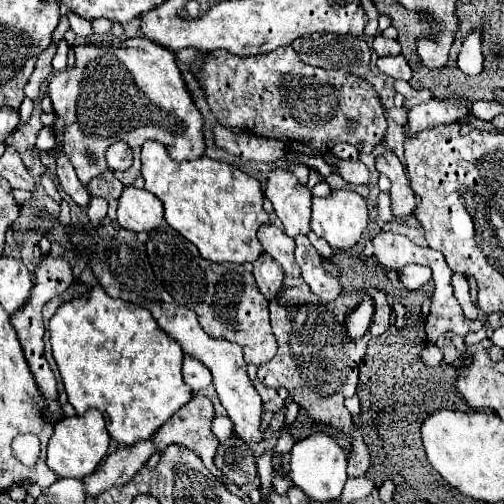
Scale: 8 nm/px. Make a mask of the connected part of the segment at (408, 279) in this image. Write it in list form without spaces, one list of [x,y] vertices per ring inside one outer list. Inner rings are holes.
[[[417,264],[401,268],[399,274],[401,274],[401,282],[405,284],[407,290],[417,290],[417,288],[421,288],[423,284],[427,284],[431,280],[431,268],[417,266]]]

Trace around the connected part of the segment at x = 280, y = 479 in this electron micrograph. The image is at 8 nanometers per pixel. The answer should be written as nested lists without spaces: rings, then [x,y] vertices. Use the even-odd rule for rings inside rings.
[[[275,474],[275,476],[273,476],[273,488],[275,488],[277,494],[285,494],[285,492],[289,492],[291,484],[293,484],[293,482],[291,482],[289,476],[281,476],[281,474]]]

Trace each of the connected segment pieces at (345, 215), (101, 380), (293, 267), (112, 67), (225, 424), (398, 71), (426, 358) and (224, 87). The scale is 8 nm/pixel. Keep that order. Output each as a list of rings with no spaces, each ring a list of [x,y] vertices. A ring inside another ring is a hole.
[[[335,190],[325,198],[313,198],[313,216],[311,230],[323,238],[333,250],[349,250],[353,248],[363,230],[367,228],[367,202],[353,190]]]
[[[93,286],[89,298],[79,296],[57,308],[49,322],[53,358],[59,366],[65,392],[75,412],[81,416],[89,408],[101,410],[107,424],[111,426],[111,438],[119,444],[135,444],[139,440],[151,438],[161,424],[165,424],[181,406],[185,406],[193,392],[185,386],[181,376],[183,350],[181,346],[163,334],[149,310],[143,306],[111,298],[103,286]]]
[[[263,226],[257,234],[261,246],[265,248],[265,252],[275,258],[287,276],[299,276],[299,266],[295,262],[293,250],[295,250],[295,240],[289,238],[283,230],[275,228],[275,226]]]
[[[131,38],[131,40],[113,40],[113,42],[87,42],[75,46],[75,68],[55,72],[49,80],[49,98],[53,102],[55,114],[61,118],[57,124],[57,130],[63,134],[63,152],[69,156],[81,184],[91,182],[91,178],[103,174],[109,170],[105,162],[105,150],[117,142],[123,140],[133,148],[133,164],[129,170],[119,172],[115,170],[115,178],[123,182],[125,186],[133,184],[133,180],[141,174],[141,162],[139,152],[145,140],[155,140],[165,144],[167,152],[175,162],[183,160],[195,160],[203,154],[205,142],[203,142],[203,118],[199,110],[193,106],[191,96],[183,84],[183,78],[179,74],[179,68],[175,64],[175,54],[161,44],[149,42],[147,38]],[[87,152],[95,154],[97,162],[89,162]]]
[[[217,416],[213,420],[213,434],[219,438],[219,440],[225,440],[233,434],[233,422],[227,418],[227,416]]]
[[[399,54],[399,56],[383,56],[377,60],[377,68],[397,80],[409,80],[411,78],[411,68],[407,64],[407,60]]]
[[[427,344],[425,348],[423,348],[423,352],[421,352],[421,362],[425,364],[425,366],[429,366],[429,368],[437,368],[441,362],[443,362],[443,352],[435,346],[435,344]]]
[[[283,46],[269,54],[247,56],[247,58],[229,54],[225,50],[213,50],[205,54],[205,64],[199,74],[201,74],[201,88],[205,92],[207,104],[213,116],[225,128],[241,126],[251,134],[281,140],[289,150],[305,152],[311,156],[323,156],[337,142],[349,142],[357,146],[361,154],[369,154],[373,152],[375,146],[385,142],[387,118],[383,114],[377,92],[365,80],[345,70],[323,70],[323,68],[307,66],[305,62],[301,62],[299,54],[291,46]],[[351,120],[357,120],[359,126],[349,134],[349,130],[345,128],[349,126]]]

